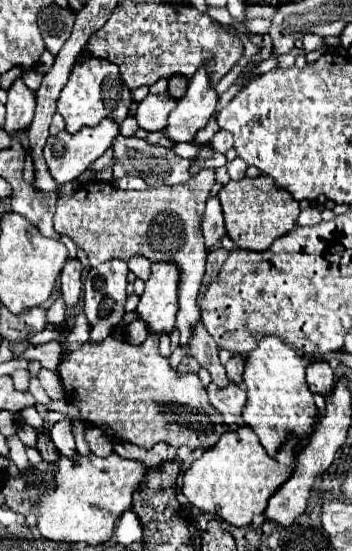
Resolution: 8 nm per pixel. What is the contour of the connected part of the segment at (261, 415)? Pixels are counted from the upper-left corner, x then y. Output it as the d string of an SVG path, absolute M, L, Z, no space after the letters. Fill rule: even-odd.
M264 336L264 340L258 340L258 346L248 352L246 356L246 370L242 376L242 382L246 386L246 394L248 394L248 402L244 408L244 424L248 424L256 436L260 438L262 446L266 448L266 452L270 456L276 454L276 450L280 448L280 444L284 442L284 436L288 432L298 434L300 438L304 434L310 434L314 430L314 416L316 416L316 404L312 398L312 392L306 384L306 360L290 346L284 344L282 338L278 336Z

